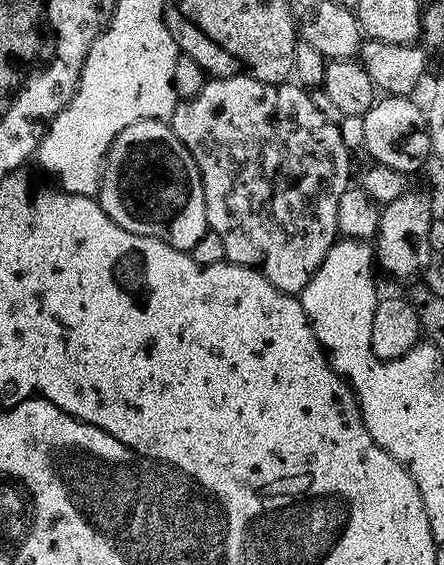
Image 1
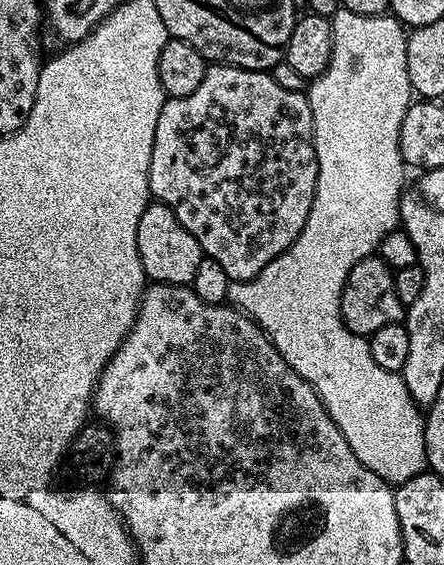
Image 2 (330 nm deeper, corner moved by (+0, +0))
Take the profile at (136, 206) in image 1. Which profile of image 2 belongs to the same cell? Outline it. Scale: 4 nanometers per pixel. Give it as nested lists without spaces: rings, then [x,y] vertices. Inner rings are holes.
[[[149,202],[138,218],[138,258],[142,258],[142,270],[149,281],[158,284],[182,284],[191,286],[198,262],[206,259],[198,246],[198,238],[178,222],[174,210],[159,202]]]

